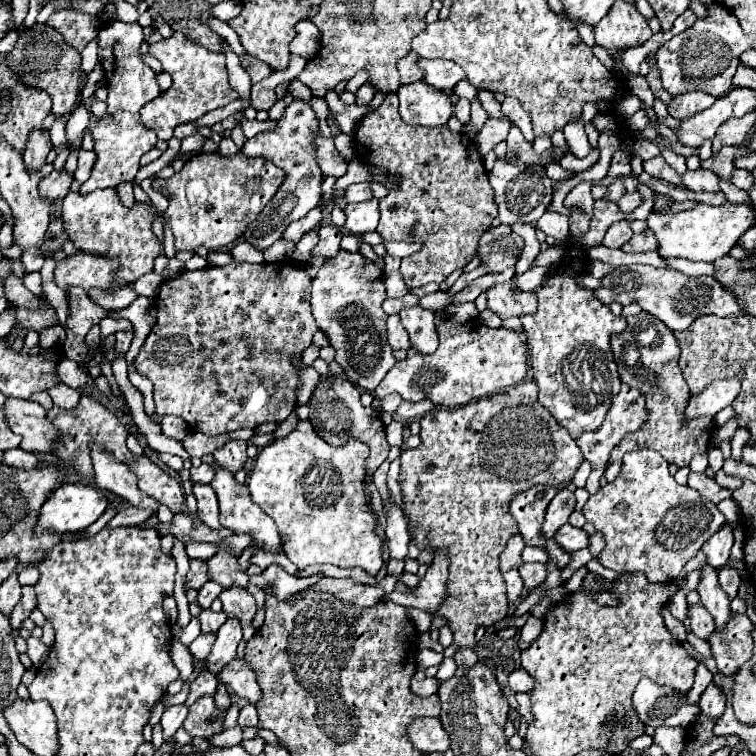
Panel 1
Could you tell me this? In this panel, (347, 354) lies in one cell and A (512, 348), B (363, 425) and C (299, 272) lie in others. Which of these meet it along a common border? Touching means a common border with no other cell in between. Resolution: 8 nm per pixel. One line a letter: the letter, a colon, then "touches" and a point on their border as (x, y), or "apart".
A: touches (384, 376)
B: touches (352, 383)
C: touches (311, 305)

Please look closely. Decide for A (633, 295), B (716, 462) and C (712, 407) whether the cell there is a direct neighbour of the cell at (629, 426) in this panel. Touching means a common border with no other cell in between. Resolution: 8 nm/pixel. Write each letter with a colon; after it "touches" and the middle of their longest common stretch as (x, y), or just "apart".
A: apart
B: apart
C: apart

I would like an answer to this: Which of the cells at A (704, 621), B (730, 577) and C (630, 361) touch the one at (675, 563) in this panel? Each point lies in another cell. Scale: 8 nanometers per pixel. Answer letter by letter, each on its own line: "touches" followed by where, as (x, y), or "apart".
A: apart
B: apart
C: touches (638, 450)

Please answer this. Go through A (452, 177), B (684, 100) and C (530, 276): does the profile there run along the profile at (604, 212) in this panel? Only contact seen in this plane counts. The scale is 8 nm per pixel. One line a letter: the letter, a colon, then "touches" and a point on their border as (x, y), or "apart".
A: apart
B: apart
C: touches (543, 280)

